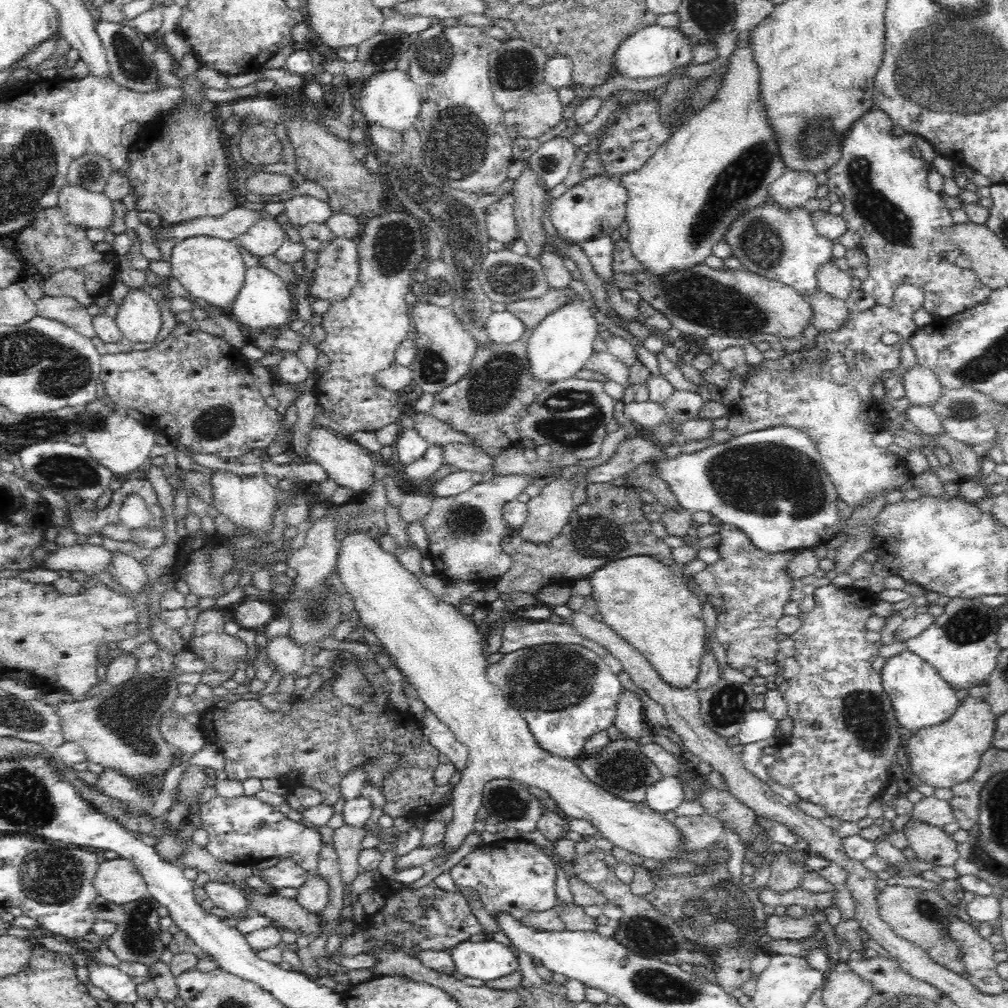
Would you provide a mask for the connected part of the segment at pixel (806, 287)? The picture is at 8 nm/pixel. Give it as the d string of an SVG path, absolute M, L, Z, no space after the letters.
M770 199L763 207L751 209L736 220L726 232L725 241L729 244L733 256L738 258L748 271L784 284L806 299L820 292L817 275L830 260L834 259L832 256L834 241L817 234L811 214L806 208L785 213L773 207Z

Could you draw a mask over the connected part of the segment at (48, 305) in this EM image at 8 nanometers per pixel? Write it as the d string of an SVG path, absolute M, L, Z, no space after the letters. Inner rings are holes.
M46 296L35 300L38 316L60 321L74 329L78 334L88 338L96 335L93 317L86 311L87 307L69 296Z

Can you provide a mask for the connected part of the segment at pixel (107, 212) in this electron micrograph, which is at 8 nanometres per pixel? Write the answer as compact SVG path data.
M66 183L60 190L58 207L65 220L84 229L110 227L114 219L113 201L103 193L92 193L75 184Z

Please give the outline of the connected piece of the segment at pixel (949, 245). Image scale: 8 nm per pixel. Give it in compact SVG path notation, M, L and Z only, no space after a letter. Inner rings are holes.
M872 106L843 140L843 158L827 172L826 185L830 192L838 195L839 201L844 205L841 216L845 219L847 228L860 234L859 246L866 253L869 271L861 290L869 294L877 304L891 305L896 288L910 284L925 296L922 308L924 312L928 312L928 316L932 316L928 324L942 323L944 319L951 319L952 316L960 315L982 303L992 290L979 280L974 269L956 266L955 260L961 255L962 248L950 239L948 228L957 225L940 194L932 192L927 182L928 174L934 166L932 162L912 156L911 148L915 145L916 136L905 136L902 133L895 137L893 130L892 119L884 111ZM940 252L945 252L945 256L940 257Z

